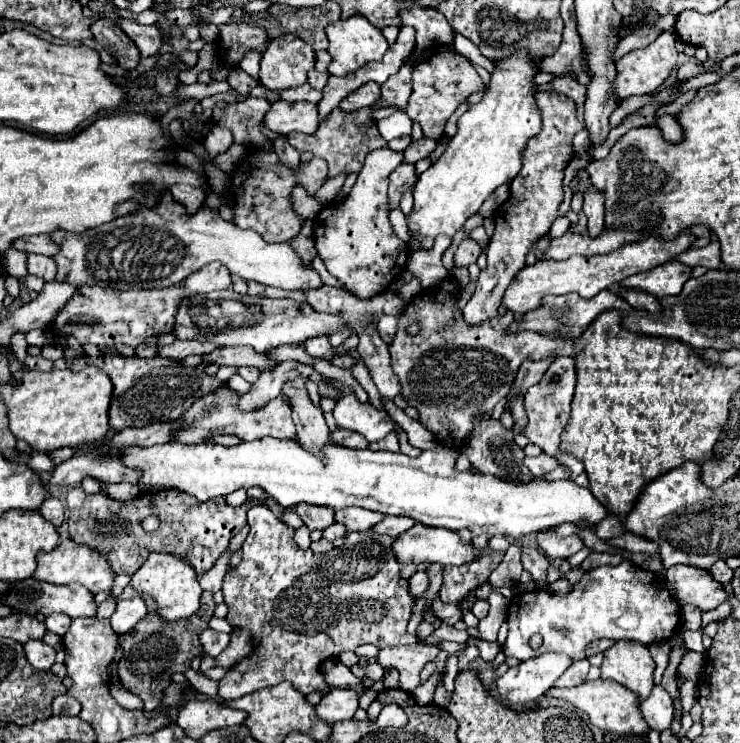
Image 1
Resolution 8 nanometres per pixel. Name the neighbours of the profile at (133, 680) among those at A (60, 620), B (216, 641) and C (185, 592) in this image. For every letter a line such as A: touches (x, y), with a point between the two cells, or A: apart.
A: apart
B: touches (201, 642)
C: touches (181, 619)

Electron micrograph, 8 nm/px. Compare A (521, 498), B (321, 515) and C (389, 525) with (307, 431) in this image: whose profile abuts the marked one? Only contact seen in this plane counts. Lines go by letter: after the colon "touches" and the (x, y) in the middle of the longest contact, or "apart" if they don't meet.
A: touches (313, 452)
B: apart
C: apart

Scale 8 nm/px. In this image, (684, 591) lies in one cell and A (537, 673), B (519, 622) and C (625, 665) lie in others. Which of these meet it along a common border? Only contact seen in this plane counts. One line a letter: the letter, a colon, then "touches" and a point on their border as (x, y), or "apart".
A: apart
B: touches (670, 592)
C: apart

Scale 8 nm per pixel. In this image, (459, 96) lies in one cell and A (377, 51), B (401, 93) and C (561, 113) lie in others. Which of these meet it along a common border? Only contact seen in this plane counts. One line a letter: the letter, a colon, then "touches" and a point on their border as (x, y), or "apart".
A: apart
B: touches (411, 87)
C: apart

